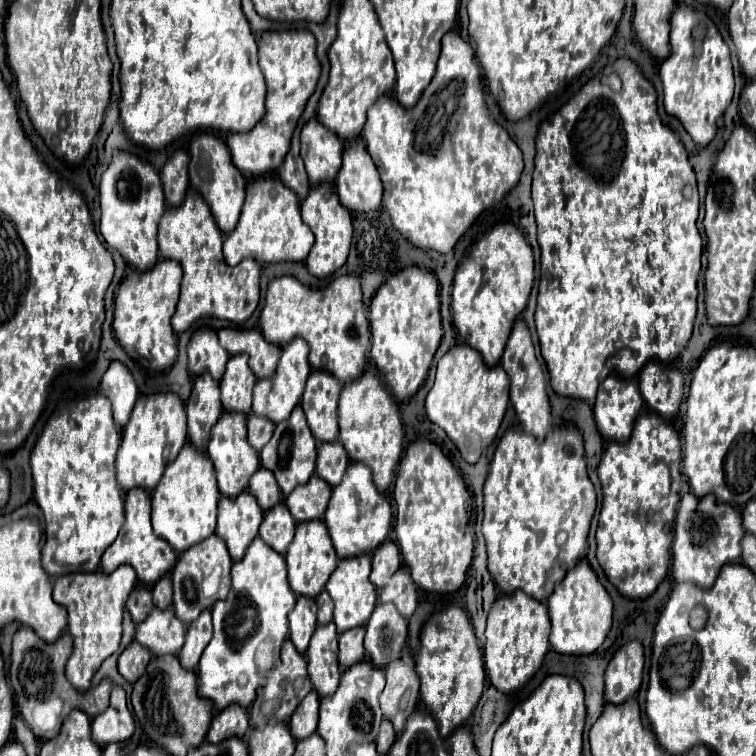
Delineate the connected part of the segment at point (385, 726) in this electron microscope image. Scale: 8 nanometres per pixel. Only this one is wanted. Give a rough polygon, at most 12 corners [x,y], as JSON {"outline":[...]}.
{"outline":[[383,718],[377,750],[387,754],[395,742],[393,724]]}

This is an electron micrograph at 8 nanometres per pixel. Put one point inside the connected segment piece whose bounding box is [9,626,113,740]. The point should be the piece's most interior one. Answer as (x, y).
(37, 674)

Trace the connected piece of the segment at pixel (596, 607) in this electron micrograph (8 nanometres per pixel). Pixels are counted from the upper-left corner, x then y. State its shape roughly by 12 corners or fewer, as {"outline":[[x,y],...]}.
{"outline":[[587,560],[547,598],[549,644],[591,654],[613,602]]}

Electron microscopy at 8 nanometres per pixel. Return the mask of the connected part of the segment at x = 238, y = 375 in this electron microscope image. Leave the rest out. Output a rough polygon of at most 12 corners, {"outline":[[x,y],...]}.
{"outline":[[243,354],[229,358],[223,408],[249,414],[255,374]]}

